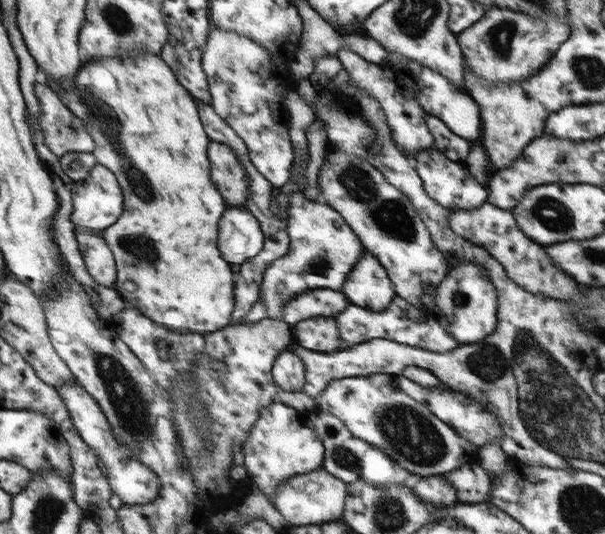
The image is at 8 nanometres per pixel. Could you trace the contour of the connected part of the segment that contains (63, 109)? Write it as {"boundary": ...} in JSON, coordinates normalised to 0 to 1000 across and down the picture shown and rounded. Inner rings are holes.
{"boundary":[[[63,148],[56,174],[66,193],[64,228],[83,283],[101,298],[111,287],[155,285],[160,279],[155,251],[140,236],[140,227],[101,189],[81,155]]]}

